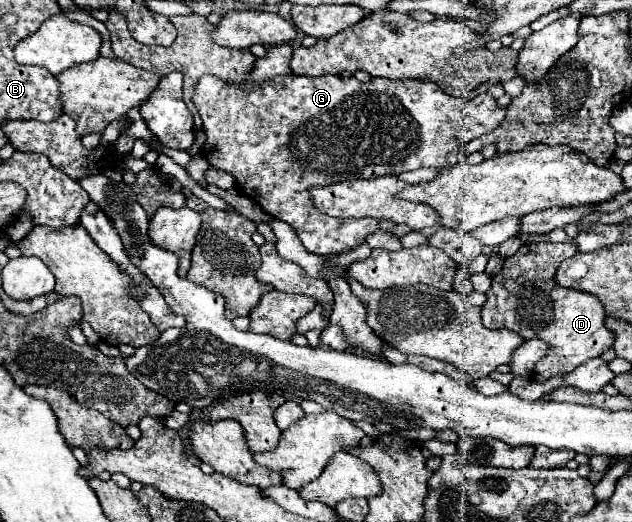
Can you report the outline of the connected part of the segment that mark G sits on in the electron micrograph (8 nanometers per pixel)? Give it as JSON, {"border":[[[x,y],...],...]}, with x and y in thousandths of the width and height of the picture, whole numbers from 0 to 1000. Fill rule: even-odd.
{"border":[[[323,144],[307,163],[304,193],[323,232],[323,255],[329,262],[323,293],[329,312],[342,324],[361,328],[373,343],[380,370],[402,381],[424,412],[456,427],[475,454],[478,469],[500,489],[544,485],[573,469],[579,454],[598,439],[598,423],[582,416],[532,420],[509,412],[497,400],[487,358],[522,354],[563,339],[585,343],[601,335],[627,335],[665,320],[715,320],[725,312],[734,274],[782,251],[801,220],[801,209],[791,205],[772,178],[756,182],[747,193],[731,193],[706,182],[684,155],[608,148],[592,148],[585,159],[570,159],[560,148],[547,151],[535,144],[443,144],[411,167],[402,167],[399,174],[383,174],[377,163]]]}

